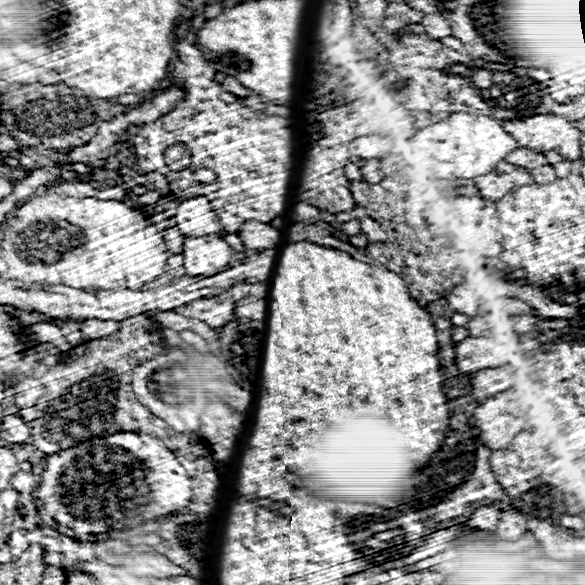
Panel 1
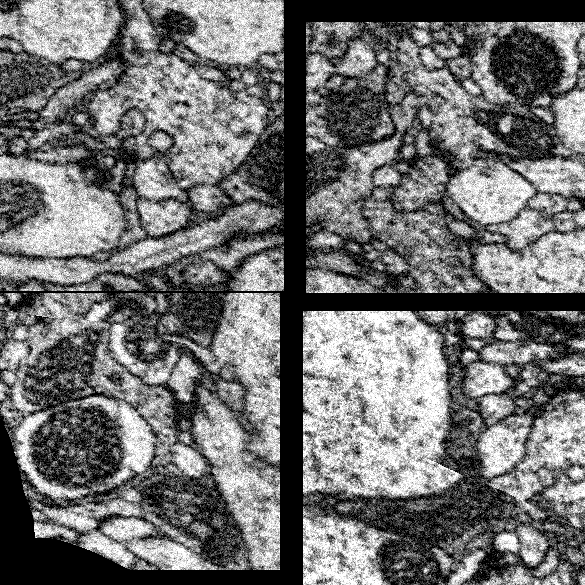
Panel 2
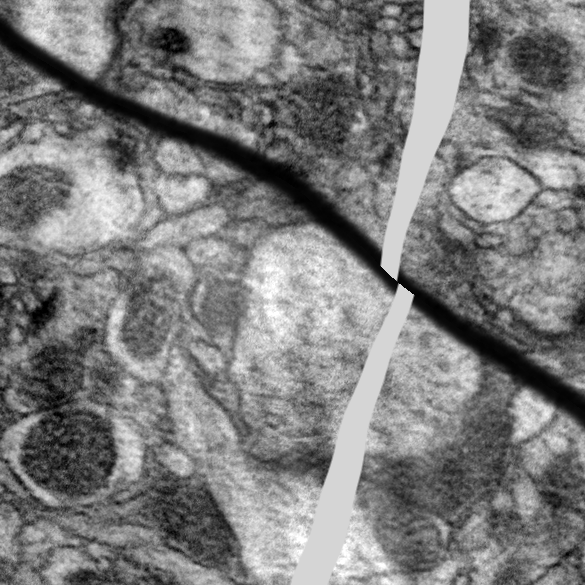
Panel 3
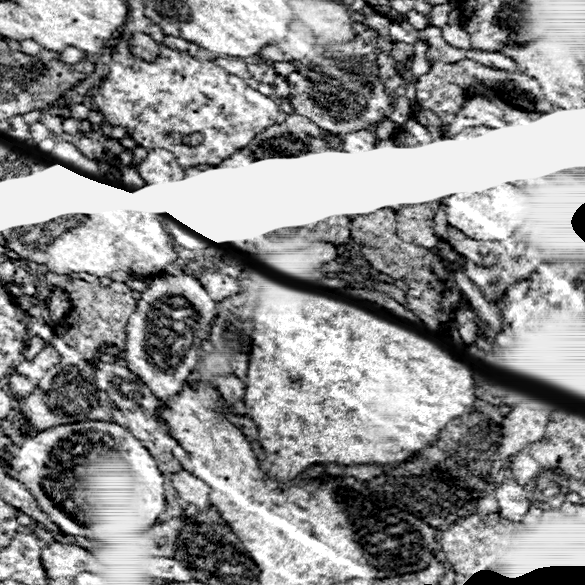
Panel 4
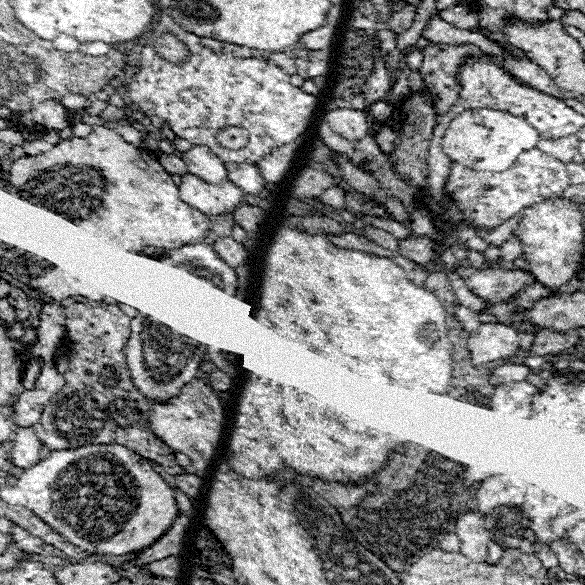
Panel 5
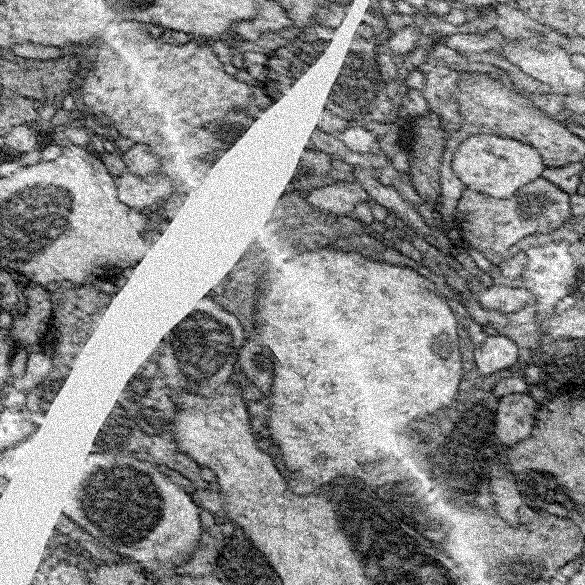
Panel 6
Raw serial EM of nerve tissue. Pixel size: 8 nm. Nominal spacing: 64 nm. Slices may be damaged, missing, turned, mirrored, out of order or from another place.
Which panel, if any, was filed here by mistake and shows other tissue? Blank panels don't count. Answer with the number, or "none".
none

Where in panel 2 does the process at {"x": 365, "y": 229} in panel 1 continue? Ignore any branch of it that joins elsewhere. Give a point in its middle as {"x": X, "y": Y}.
{"x": 394, "y": 263}

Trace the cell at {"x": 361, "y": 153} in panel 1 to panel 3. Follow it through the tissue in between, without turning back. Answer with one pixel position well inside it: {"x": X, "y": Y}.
{"x": 354, "y": 174}

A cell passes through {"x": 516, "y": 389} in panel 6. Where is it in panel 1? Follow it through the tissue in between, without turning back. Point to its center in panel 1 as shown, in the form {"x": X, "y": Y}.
{"x": 486, "y": 383}

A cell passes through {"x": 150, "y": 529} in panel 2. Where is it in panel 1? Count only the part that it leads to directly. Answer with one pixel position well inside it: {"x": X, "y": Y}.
{"x": 145, "y": 566}

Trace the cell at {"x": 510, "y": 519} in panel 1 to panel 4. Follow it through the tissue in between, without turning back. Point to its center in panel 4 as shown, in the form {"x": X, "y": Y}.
{"x": 514, "y": 505}

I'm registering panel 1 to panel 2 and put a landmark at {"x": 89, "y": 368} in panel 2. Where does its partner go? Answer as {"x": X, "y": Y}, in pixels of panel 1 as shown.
{"x": 112, "y": 409}

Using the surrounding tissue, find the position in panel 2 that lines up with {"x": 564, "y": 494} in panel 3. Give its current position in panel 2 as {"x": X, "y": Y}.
{"x": 563, "y": 532}

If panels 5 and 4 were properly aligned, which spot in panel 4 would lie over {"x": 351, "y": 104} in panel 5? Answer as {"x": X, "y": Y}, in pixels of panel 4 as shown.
{"x": 352, "y": 124}

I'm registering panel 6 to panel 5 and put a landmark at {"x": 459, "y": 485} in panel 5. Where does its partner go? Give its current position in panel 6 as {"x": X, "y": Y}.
{"x": 489, "y": 450}

